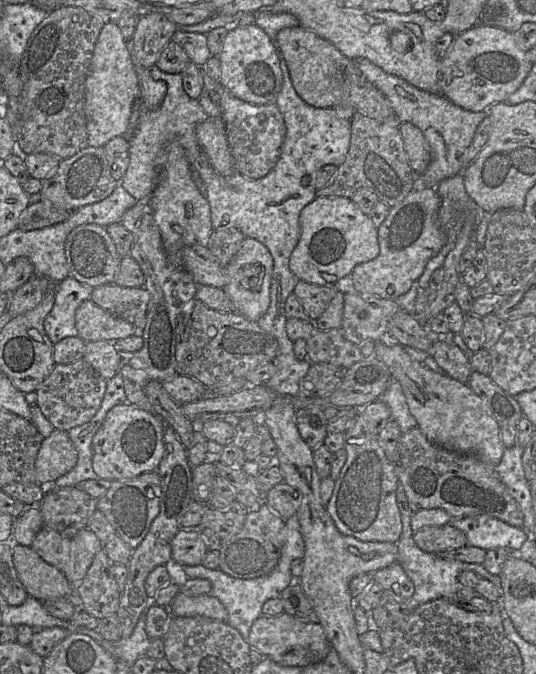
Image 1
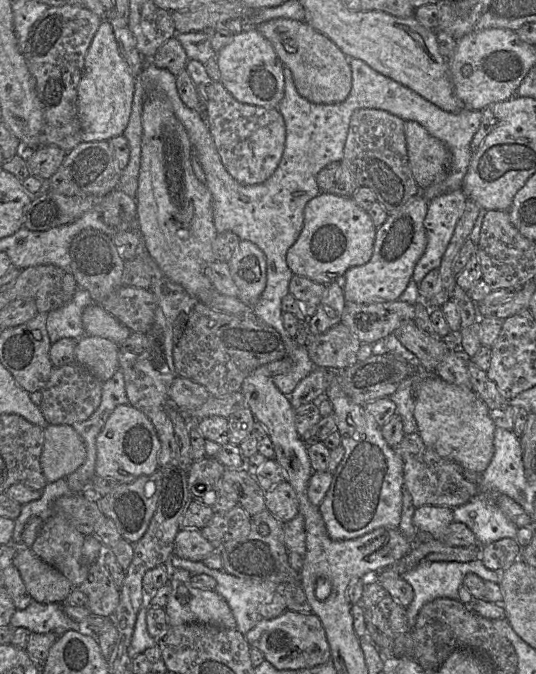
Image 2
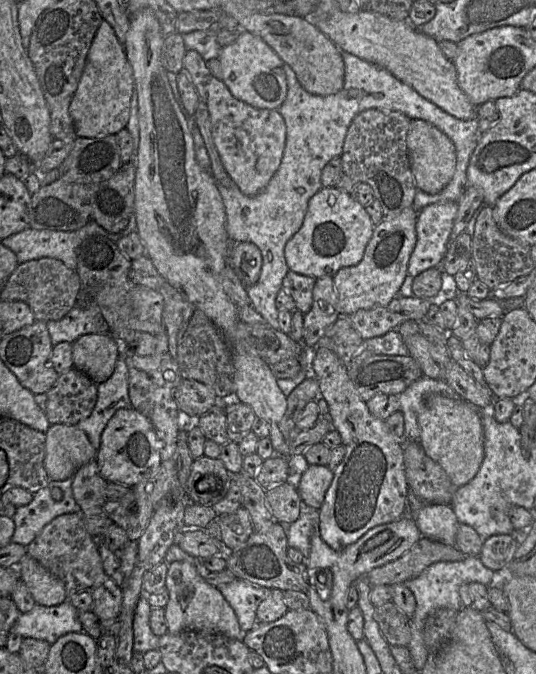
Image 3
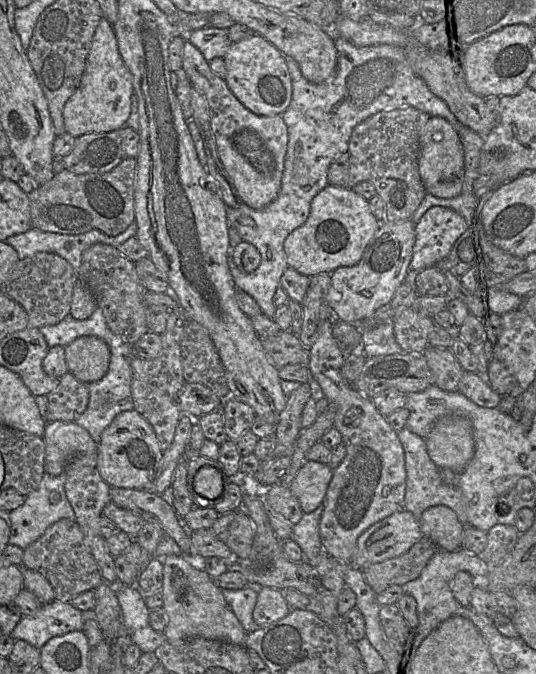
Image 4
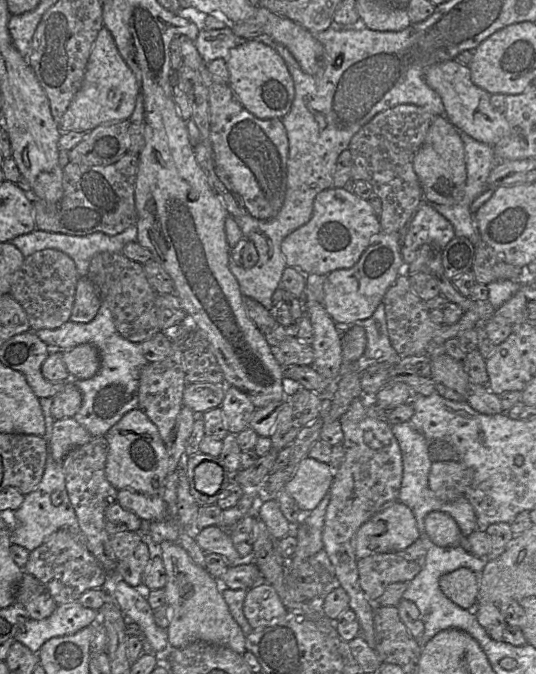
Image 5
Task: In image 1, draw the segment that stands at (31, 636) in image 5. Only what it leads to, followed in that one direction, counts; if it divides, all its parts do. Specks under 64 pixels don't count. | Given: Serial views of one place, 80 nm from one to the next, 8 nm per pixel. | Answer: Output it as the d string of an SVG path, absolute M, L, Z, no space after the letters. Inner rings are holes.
M27 597L20 606L9 605L2 615L3 626L28 625L33 629L51 627L68 627L67 621L52 616L44 607L43 602Z

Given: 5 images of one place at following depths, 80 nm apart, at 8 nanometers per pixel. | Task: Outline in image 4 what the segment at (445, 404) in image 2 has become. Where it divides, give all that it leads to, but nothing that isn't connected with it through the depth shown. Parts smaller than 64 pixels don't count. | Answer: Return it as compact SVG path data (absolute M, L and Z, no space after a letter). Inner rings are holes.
M464 417L440 420L425 440L431 460L440 469L460 473L475 455L473 428Z

